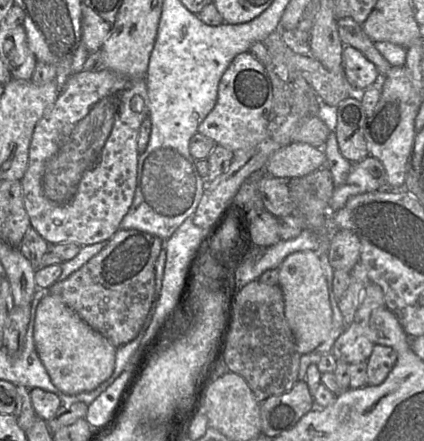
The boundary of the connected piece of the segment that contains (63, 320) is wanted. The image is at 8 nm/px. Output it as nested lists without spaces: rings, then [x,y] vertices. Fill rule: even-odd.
[[[47,294],[38,303],[33,337],[52,383],[64,394],[92,391],[113,373],[116,347],[54,295]]]

